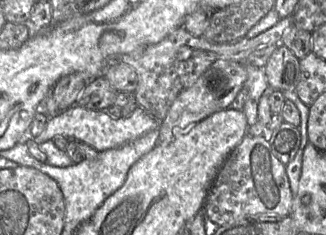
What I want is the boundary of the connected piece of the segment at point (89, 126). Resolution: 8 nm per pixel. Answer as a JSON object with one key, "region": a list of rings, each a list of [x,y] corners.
{"region":[[[75,104],[59,115],[48,118],[42,133],[33,140],[39,145],[47,140],[52,140],[56,135],[61,135],[68,140],[86,143],[96,151],[102,152],[129,143],[144,134],[159,128],[159,126],[160,121],[153,118],[140,107],[137,107],[128,117],[113,119],[101,110],[86,109]]]}

